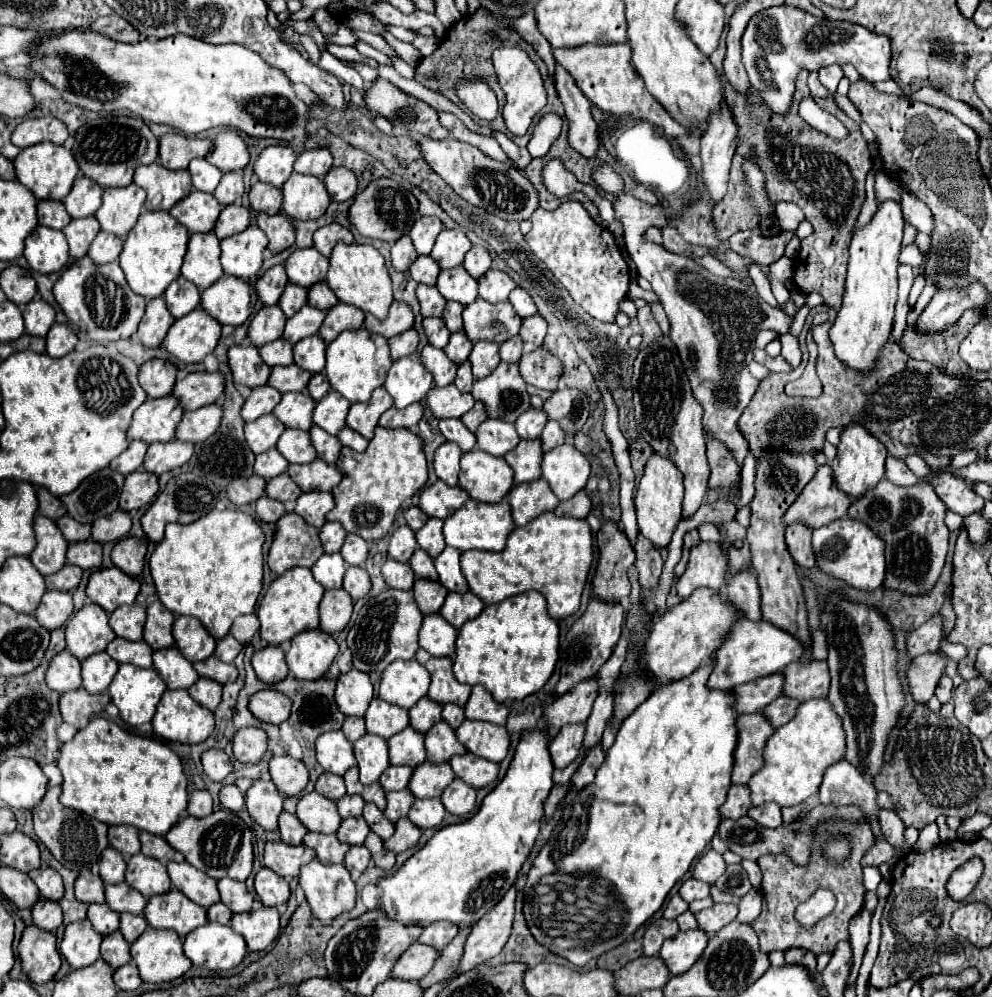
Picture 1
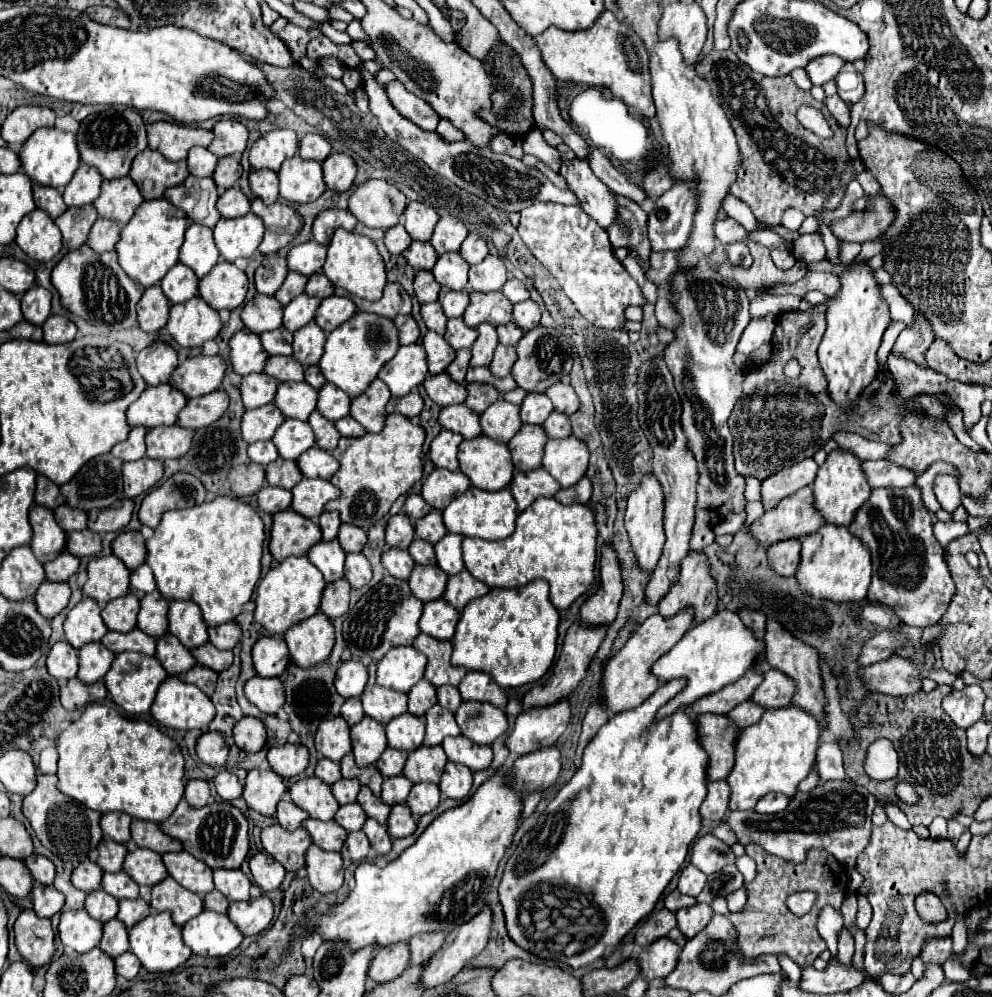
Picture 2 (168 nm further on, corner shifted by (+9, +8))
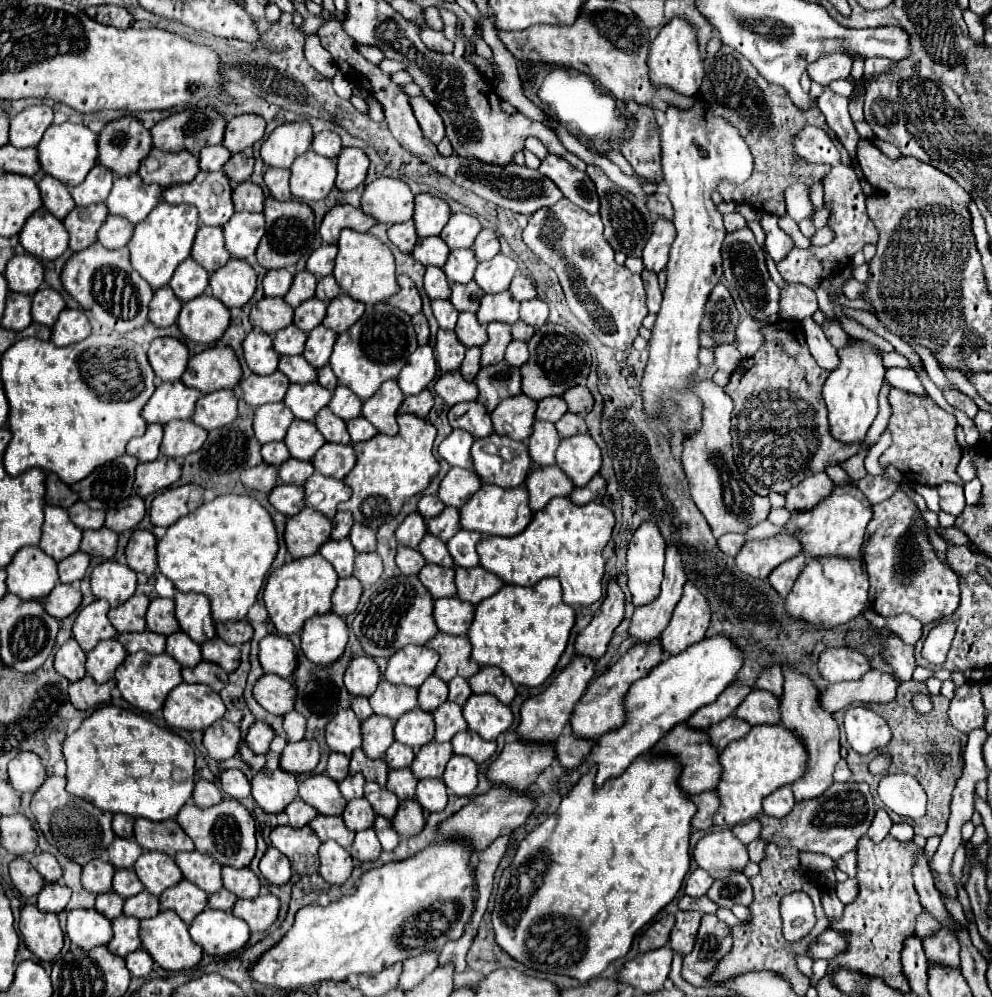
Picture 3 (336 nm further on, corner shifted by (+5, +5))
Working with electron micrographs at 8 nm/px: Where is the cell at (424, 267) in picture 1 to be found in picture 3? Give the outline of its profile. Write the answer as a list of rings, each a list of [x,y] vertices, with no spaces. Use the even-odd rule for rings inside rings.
[[[428,236],[422,238],[416,248],[412,250],[412,256],[424,264],[424,266],[444,266],[446,258],[450,254],[450,248],[446,248],[446,242],[442,242],[440,236]]]

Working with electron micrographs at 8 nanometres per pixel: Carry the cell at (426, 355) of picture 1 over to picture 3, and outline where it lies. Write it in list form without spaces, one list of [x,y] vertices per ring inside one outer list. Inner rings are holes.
[[[438,330],[436,336],[436,356],[438,356],[438,366],[442,372],[450,372],[450,370],[458,370],[462,360],[464,360],[464,352],[466,346],[458,340],[458,336],[454,334],[454,330]]]

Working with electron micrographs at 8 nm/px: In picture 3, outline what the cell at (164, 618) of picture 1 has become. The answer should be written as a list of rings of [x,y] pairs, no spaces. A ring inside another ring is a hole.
[[[154,598],[150,602],[146,622],[148,622],[148,630],[164,634],[164,636],[178,632],[180,626],[174,616],[174,600],[172,598]]]

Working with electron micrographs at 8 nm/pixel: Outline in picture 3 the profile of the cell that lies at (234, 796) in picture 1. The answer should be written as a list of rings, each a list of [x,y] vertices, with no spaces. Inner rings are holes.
[[[238,768],[224,770],[220,776],[220,784],[222,784],[222,790],[228,796],[232,796],[234,800],[242,800],[242,798],[250,796],[250,782],[244,776],[244,772]]]

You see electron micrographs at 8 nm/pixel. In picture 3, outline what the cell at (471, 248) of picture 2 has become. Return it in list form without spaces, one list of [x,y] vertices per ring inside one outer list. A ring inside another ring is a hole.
[[[482,230],[474,242],[474,254],[478,262],[492,260],[500,252],[500,238],[494,230]]]

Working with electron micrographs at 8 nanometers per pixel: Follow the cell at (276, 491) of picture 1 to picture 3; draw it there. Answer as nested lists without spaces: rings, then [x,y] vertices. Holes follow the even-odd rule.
[[[288,458],[278,468],[278,474],[280,474],[280,480],[284,484],[298,484],[298,486],[302,486],[314,474],[314,466],[310,462],[302,462],[302,460]]]

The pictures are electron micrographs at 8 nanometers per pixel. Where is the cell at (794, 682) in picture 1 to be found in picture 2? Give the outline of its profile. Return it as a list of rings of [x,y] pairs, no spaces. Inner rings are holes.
[[[770,669],[764,673],[764,681],[754,691],[752,699],[768,709],[778,709],[778,707],[790,705],[794,693],[796,693],[794,681],[786,673],[778,669]]]

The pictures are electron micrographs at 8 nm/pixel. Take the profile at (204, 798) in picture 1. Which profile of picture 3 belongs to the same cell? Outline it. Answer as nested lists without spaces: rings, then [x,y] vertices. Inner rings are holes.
[[[198,780],[196,788],[194,788],[194,802],[200,808],[210,808],[218,802],[222,802],[222,794],[220,788],[214,782],[208,780]]]

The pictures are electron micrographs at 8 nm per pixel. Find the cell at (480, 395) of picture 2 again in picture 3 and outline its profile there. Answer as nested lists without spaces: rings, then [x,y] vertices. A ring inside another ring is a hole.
[[[506,360],[492,366],[482,366],[474,378],[474,384],[480,390],[478,402],[484,404],[488,412],[492,412],[504,398],[518,396],[522,392],[520,378],[520,368],[506,364]]]

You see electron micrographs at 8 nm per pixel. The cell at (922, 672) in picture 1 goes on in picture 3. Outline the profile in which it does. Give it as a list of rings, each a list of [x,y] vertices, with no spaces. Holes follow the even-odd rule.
[[[870,670],[856,682],[850,680],[850,682],[830,684],[824,692],[820,692],[818,700],[830,714],[834,714],[836,710],[846,708],[854,702],[862,702],[862,704],[892,702],[896,698],[896,688],[898,684],[890,674]]]

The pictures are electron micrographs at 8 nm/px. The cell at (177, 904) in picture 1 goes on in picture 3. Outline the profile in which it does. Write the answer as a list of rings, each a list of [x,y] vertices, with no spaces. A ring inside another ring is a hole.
[[[188,880],[178,882],[160,896],[160,908],[178,912],[178,916],[186,924],[190,924],[206,908],[206,904],[208,904],[208,894]]]

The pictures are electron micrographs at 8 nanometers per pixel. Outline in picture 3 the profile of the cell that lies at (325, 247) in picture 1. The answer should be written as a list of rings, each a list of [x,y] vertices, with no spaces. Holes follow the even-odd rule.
[[[338,204],[330,208],[320,224],[320,234],[328,244],[336,244],[338,236],[344,228],[352,228],[356,232],[368,232],[378,222],[364,214],[360,208],[354,208],[350,204]]]

